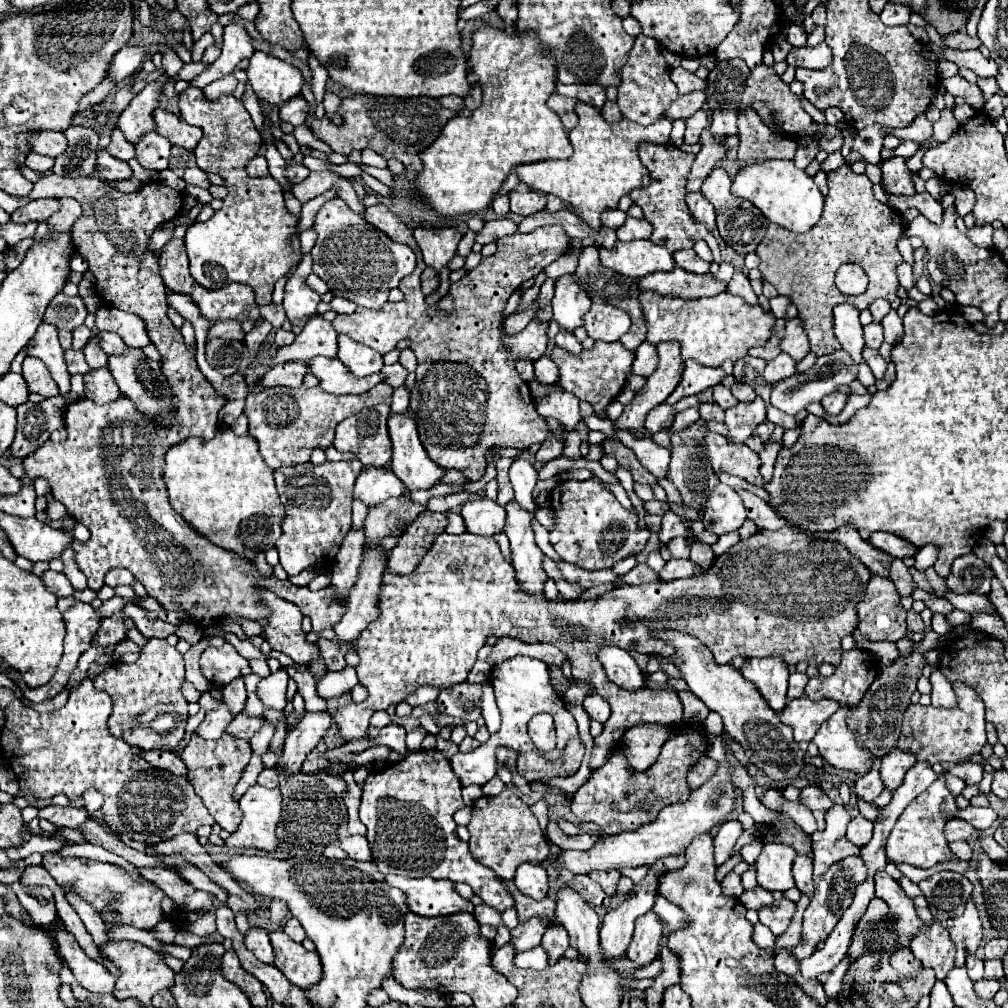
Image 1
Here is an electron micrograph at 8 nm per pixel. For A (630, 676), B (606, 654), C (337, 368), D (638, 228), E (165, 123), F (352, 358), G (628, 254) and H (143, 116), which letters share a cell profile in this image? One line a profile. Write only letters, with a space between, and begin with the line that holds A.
A B
C
D
E
F
G
H

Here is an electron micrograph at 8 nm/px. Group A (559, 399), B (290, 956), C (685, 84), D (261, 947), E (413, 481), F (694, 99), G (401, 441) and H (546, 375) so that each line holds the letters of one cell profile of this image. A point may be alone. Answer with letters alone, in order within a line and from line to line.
A
B
C
D
E G
F
H

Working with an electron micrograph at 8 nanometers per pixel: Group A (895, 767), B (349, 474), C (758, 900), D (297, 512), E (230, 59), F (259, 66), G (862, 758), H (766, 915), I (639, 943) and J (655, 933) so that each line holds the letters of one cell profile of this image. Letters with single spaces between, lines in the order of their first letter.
A
B D
C
E
F
G
H
I J

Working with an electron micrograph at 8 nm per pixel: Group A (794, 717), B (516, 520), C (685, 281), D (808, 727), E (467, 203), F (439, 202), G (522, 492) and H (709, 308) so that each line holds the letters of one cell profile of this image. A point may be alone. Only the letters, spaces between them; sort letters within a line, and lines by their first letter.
A D
B
C
E F
G
H

